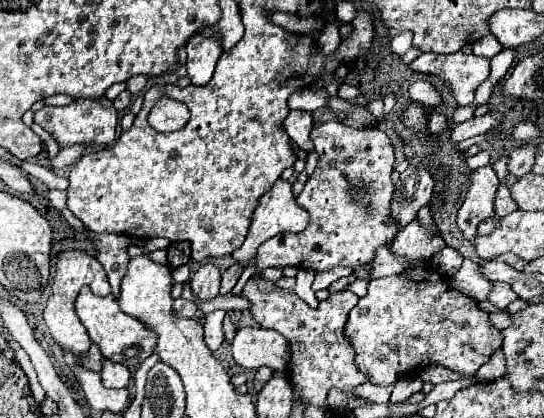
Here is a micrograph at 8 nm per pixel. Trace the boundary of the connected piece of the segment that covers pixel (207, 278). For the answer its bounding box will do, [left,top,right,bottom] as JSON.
[191,263,221,299]

